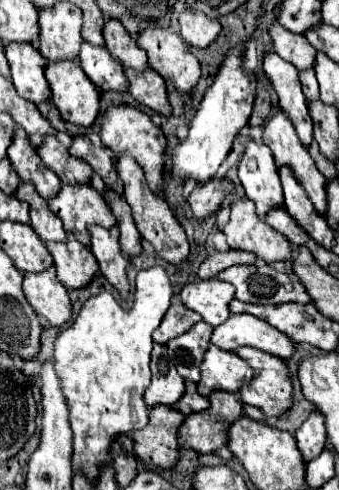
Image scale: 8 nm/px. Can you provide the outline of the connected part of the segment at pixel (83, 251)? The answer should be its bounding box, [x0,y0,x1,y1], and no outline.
[45,233,99,287]

